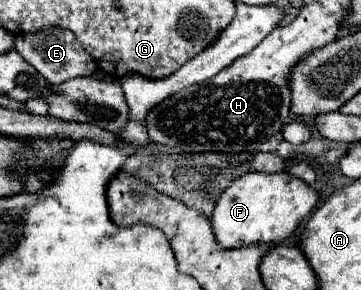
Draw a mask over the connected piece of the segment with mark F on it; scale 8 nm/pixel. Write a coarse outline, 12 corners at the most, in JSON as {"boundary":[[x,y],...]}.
{"boundary":[[251,172],[219,196],[217,242],[281,244],[319,194],[287,172]]}

